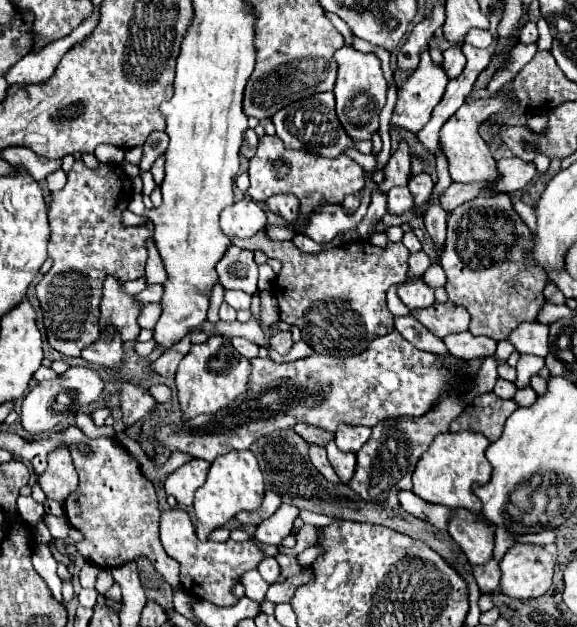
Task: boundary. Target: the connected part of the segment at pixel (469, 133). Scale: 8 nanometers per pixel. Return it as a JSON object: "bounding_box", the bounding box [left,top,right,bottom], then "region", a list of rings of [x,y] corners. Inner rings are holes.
{"bounding_box":[440,92,512,184],"region":[[[498,92],[486,100],[466,100],[464,106],[460,106],[456,114],[452,114],[452,118],[448,118],[448,122],[442,126],[440,150],[444,152],[448,160],[448,170],[454,182],[466,184],[474,180],[496,180],[498,178],[496,162],[492,158],[488,144],[484,144],[484,140],[478,136],[478,126],[484,118],[492,116],[496,110],[506,110],[510,104],[512,104],[512,98],[506,92]]]}

